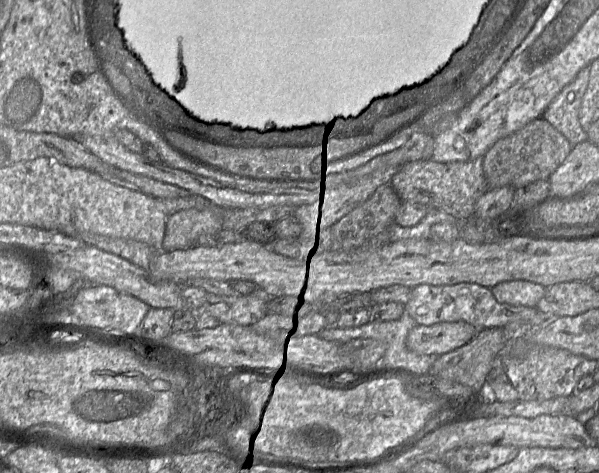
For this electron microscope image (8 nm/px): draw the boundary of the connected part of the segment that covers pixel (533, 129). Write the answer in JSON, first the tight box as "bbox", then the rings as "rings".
{"bbox":[483,118,573,189],"rings":[[[537,118],[519,131],[498,140],[483,157],[488,188],[509,186],[514,189],[538,180],[547,180],[563,163],[573,146],[545,119]]]}

